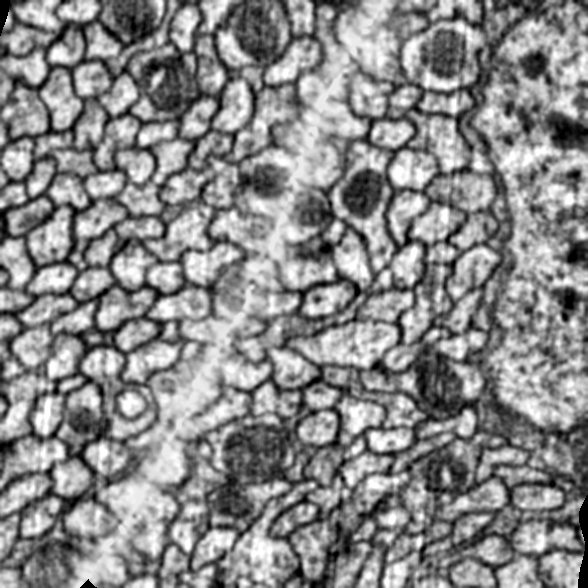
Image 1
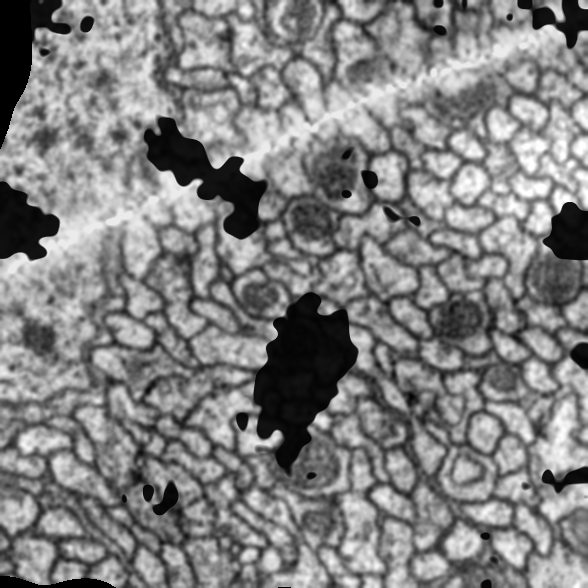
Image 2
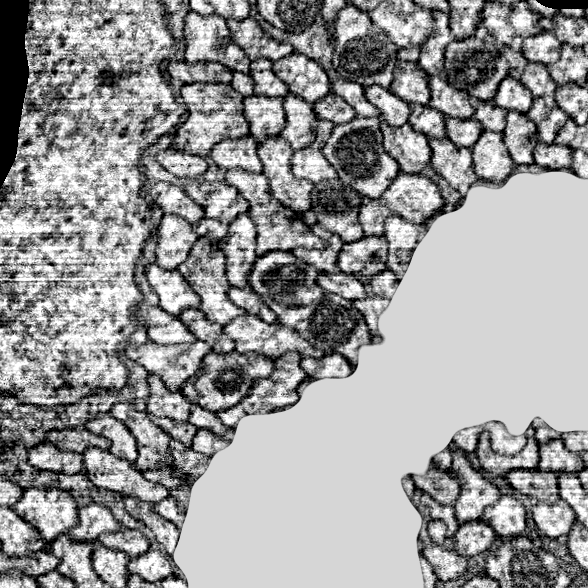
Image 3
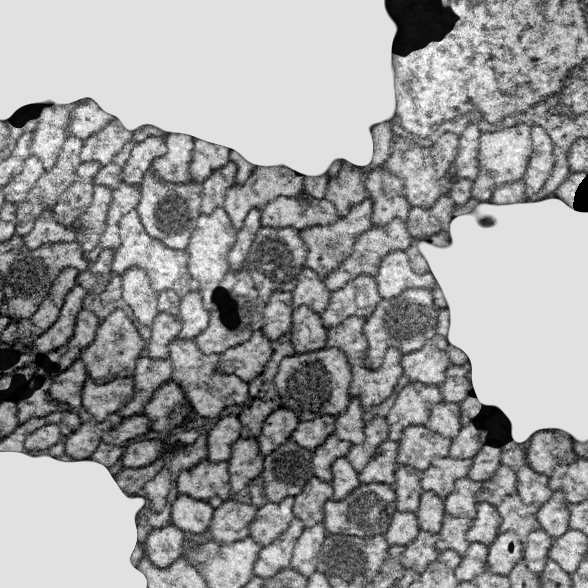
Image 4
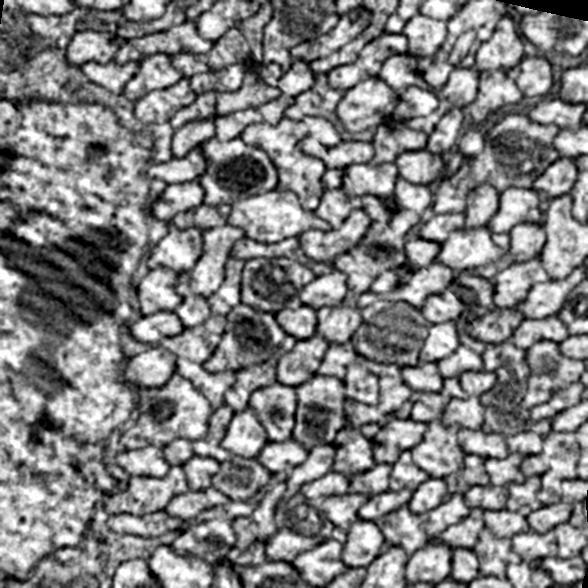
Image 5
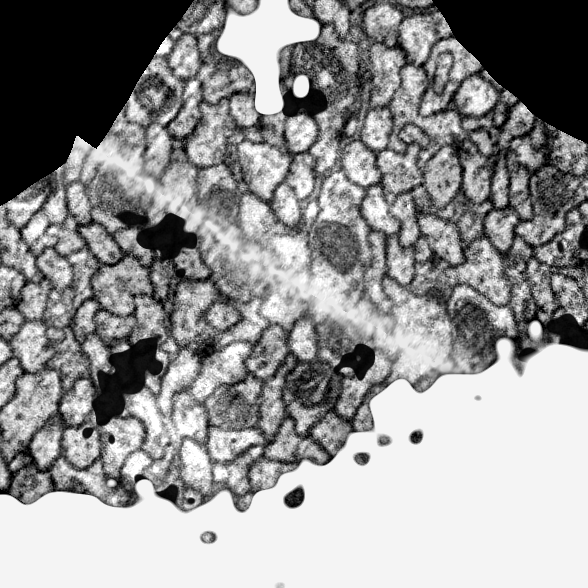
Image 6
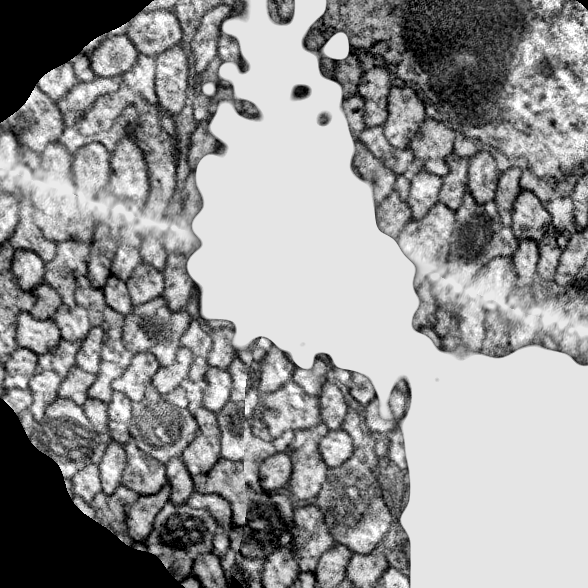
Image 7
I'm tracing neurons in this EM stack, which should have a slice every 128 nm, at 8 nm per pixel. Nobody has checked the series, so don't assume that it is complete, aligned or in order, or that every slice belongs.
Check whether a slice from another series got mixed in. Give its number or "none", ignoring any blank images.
none

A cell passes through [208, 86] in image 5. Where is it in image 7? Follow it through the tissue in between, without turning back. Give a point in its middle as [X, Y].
[582, 244]

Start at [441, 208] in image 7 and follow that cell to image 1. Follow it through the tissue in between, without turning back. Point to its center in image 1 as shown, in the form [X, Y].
[361, 344]

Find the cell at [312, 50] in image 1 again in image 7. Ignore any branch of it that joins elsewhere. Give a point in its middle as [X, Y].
[131, 175]

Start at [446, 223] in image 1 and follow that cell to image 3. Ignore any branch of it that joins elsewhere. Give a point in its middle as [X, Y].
[219, 201]

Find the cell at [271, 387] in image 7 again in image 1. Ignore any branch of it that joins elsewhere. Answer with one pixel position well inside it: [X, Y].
[192, 302]

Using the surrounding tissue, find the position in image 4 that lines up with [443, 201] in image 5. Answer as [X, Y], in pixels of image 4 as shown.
[193, 440]

